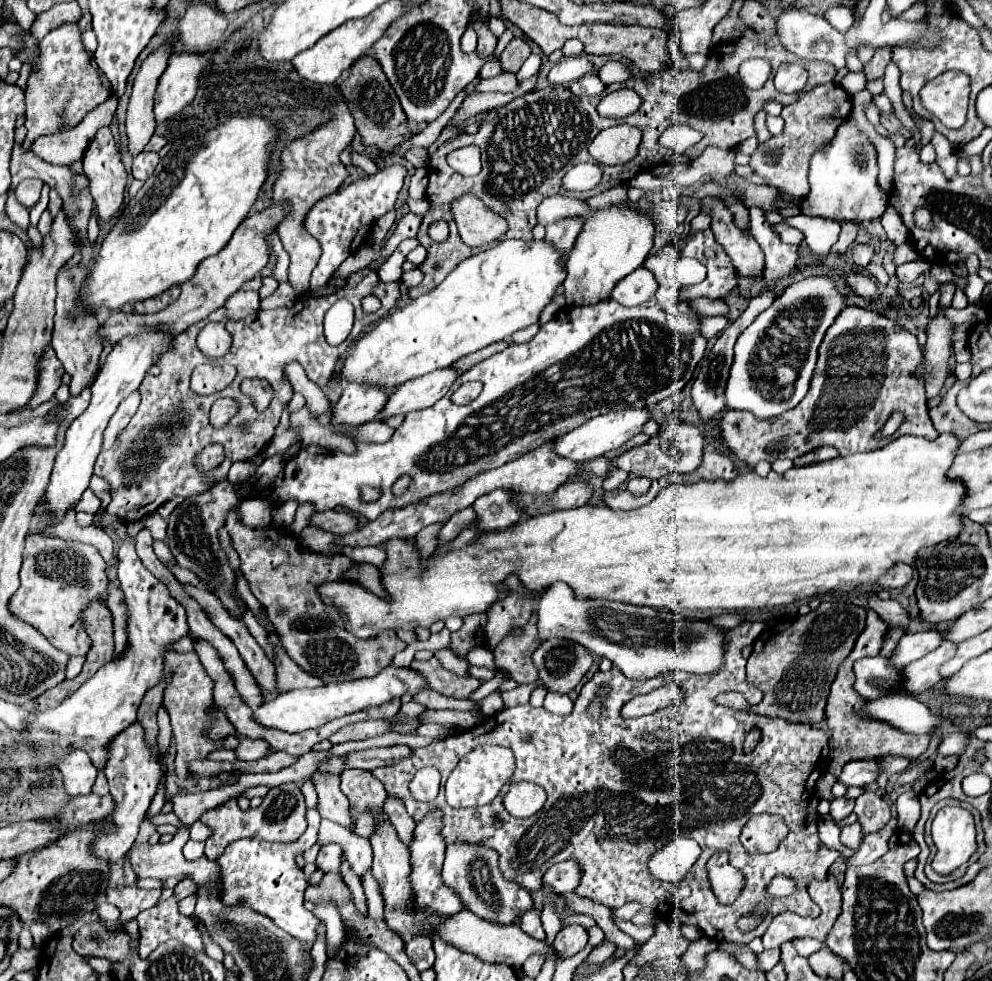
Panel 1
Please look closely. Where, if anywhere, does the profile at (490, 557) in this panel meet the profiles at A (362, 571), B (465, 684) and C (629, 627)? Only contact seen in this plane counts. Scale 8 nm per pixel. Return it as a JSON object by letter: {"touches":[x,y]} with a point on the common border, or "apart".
{"A":{"touches":[372,591]},"B":"apart","C":{"touches":[602,597]}}

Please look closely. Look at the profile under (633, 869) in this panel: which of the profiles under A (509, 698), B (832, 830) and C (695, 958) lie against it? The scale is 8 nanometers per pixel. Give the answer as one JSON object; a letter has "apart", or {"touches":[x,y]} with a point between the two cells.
{"A":{"touches":[515,705]},"B":{"touches":[821,840]},"C":{"touches":[710,938]}}

